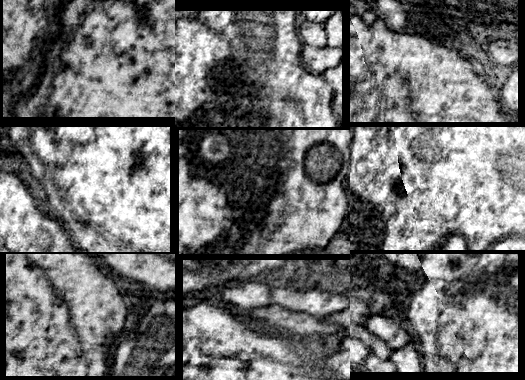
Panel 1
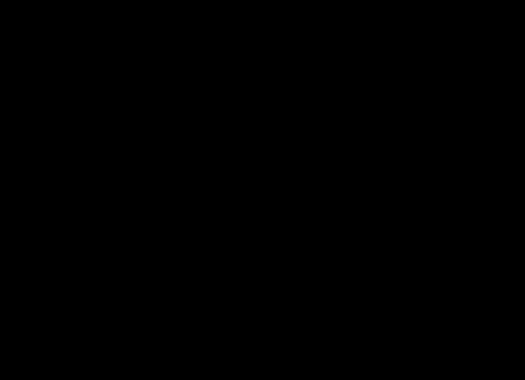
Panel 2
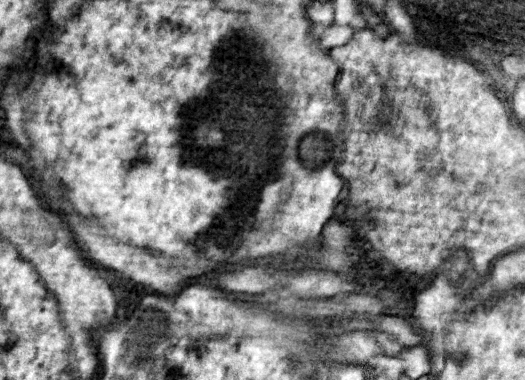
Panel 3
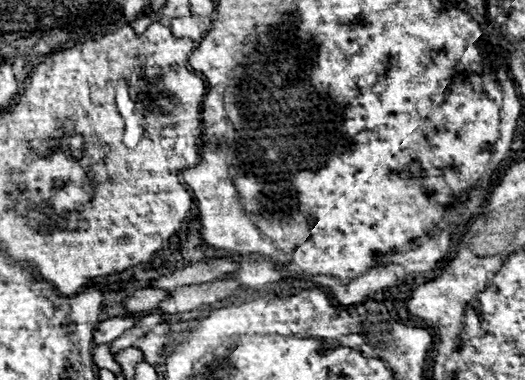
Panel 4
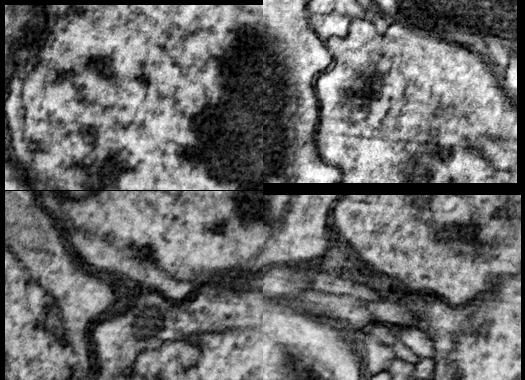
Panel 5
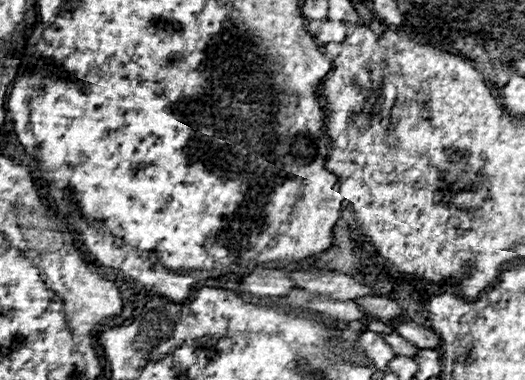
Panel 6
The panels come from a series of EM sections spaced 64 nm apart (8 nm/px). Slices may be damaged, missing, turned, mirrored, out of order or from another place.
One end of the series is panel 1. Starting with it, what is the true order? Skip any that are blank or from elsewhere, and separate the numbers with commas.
1, 3, 6, 4, 5

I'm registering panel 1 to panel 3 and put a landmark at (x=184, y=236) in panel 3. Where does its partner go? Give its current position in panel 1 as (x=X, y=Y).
(x=191, y=249)

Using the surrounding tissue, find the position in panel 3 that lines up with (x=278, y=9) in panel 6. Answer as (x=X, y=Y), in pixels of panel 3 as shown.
(x=286, y=11)

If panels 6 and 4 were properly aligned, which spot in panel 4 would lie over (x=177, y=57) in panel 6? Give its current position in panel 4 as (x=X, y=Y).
(x=344, y=53)

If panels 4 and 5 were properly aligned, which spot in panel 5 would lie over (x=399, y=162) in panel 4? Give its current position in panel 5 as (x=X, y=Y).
(x=125, y=161)

